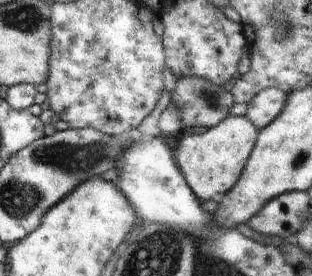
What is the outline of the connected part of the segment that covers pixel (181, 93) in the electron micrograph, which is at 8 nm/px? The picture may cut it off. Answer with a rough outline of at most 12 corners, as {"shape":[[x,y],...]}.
{"shape":[[176,76],[171,103],[185,127],[213,128],[233,95],[196,76]]}

